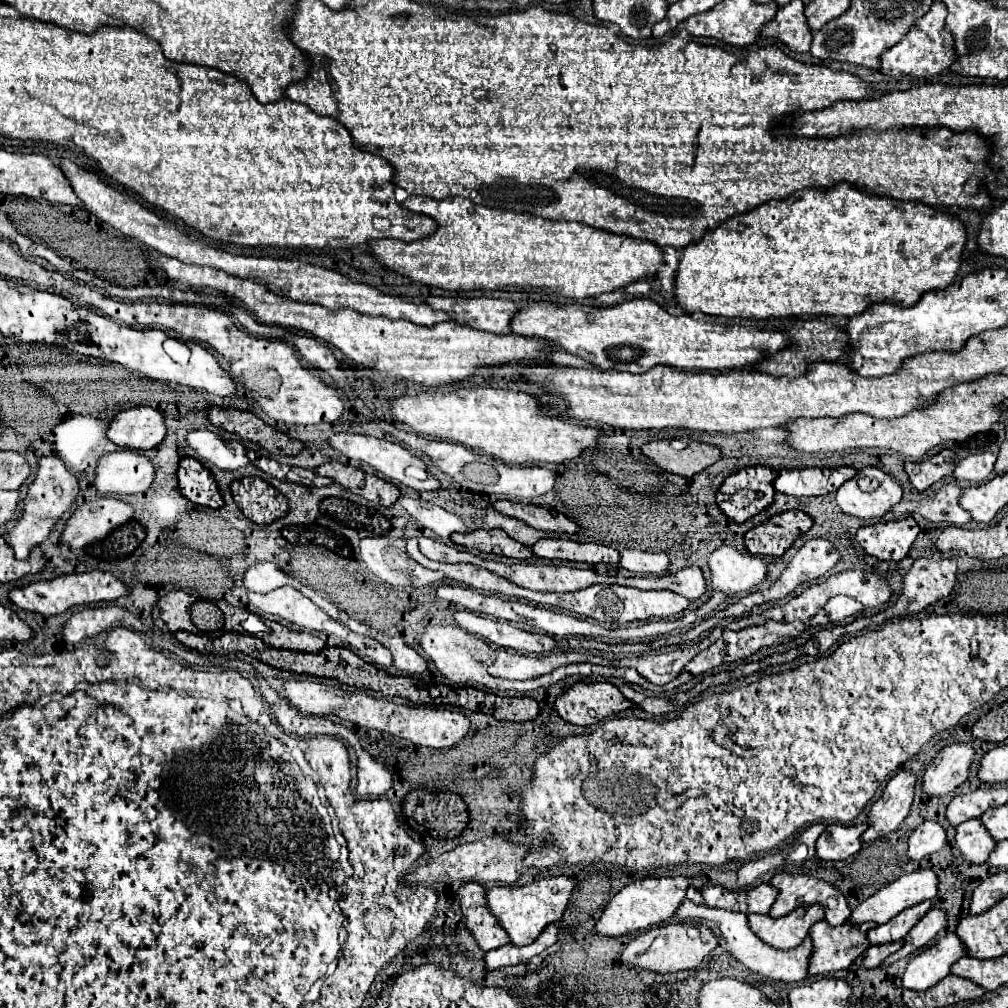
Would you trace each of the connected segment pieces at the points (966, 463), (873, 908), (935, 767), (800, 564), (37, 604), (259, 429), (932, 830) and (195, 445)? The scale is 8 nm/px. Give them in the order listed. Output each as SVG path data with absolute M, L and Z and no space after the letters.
M978 453L978 455L970 455L966 459L960 459L954 469L954 477L962 479L962 481L982 483L990 477L994 461L996 461L994 453Z
M914 871L908 875L902 875L894 883L882 887L876 895L862 901L850 915L850 925L860 925L866 921L872 921L876 925L888 923L892 917L896 917L900 911L928 901L938 893L938 877L934 871Z
M954 743L944 747L924 771L922 791L928 797L944 797L952 793L968 779L972 755L974 751L970 743Z
M810 539L792 557L788 567L778 579L778 589L790 589L790 585L800 585L804 581L814 581L830 571L838 563L840 555L830 541Z
M90 571L90 573L70 573L70 575L58 575L48 581L36 581L26 587L14 587L8 593L8 599L12 605L26 609L26 611L38 611L42 615L60 615L70 607L98 603L98 601L114 601L128 593L128 587L116 579L108 571Z
M208 407L208 421L224 431L236 433L242 439L248 439L272 455L296 455L302 451L302 443L290 439L286 433L276 431L274 427L266 425L250 411L230 409L230 407Z
M924 821L908 839L908 857L922 861L924 857L940 851L946 843L946 831L936 821Z
M198 429L198 431L190 431L186 435L186 441L188 447L192 447L202 459L210 461L220 469L238 469L250 463L244 445L238 439L224 441L224 437L208 429Z

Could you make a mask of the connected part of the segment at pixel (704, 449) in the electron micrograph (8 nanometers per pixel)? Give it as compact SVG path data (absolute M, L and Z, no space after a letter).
M656 439L652 443L646 443L640 451L662 471L676 473L682 477L692 477L720 459L718 447L698 443L692 439L686 443L684 449L672 449L670 441Z

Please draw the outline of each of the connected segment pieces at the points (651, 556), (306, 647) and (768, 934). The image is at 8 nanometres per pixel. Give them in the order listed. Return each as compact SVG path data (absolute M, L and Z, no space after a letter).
M626 549L620 553L620 565L634 573L664 573L668 563L666 553L648 553L640 549Z
M266 621L264 623L272 629L272 633L262 633L258 635L266 645L278 647L278 649L292 649L292 651L306 651L306 653L318 653L324 649L324 641L316 635L310 633L300 633L300 631L292 631L276 621Z
M820 905L798 907L780 919L772 919L768 915L748 915L754 935L774 949L794 949L808 937L808 929L822 919L824 909Z

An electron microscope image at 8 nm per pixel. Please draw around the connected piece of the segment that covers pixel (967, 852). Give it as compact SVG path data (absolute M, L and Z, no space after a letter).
M970 819L956 827L956 847L972 865L982 865L994 845L996 841L982 829L980 819Z

